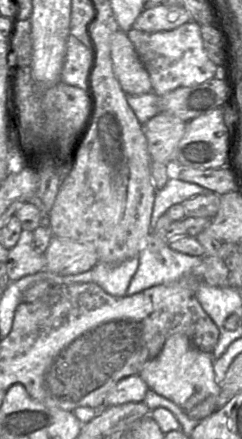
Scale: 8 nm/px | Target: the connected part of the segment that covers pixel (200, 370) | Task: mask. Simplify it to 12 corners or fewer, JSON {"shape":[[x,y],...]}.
{"shape":[[166,339],[139,376],[201,421],[219,409],[212,353]]}

